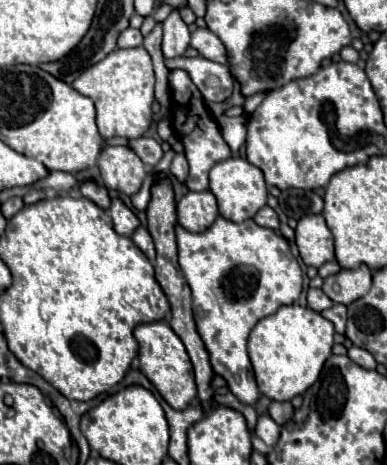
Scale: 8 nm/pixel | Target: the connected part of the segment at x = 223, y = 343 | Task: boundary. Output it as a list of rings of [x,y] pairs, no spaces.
[[[218,216],[216,222],[214,222],[208,230],[204,230],[204,232],[188,232],[188,230],[184,230],[180,224],[176,224],[176,242],[178,242],[178,260],[180,260],[180,268],[182,268],[182,272],[184,272],[184,278],[186,278],[188,286],[190,286],[190,290],[192,290],[194,320],[196,320],[196,326],[198,326],[198,334],[202,336],[204,346],[206,346],[206,350],[210,352],[212,370],[214,370],[216,374],[220,374],[220,376],[226,378],[230,392],[232,392],[240,402],[244,402],[244,404],[254,404],[254,402],[258,400],[258,388],[256,388],[256,380],[254,380],[254,374],[252,374],[252,364],[250,364],[248,350],[246,350],[248,334],[250,334],[250,330],[254,328],[254,324],[256,324],[258,320],[262,320],[262,318],[274,314],[280,306],[284,306],[284,304],[294,304],[294,302],[298,300],[298,296],[300,296],[300,292],[302,292],[302,270],[300,270],[300,264],[296,262],[296,258],[294,258],[292,252],[290,252],[288,242],[286,242],[280,234],[276,234],[276,232],[270,230],[270,228],[260,228],[254,220],[246,220],[246,222],[236,224],[236,222],[232,222],[232,220],[226,220],[226,218]]]

